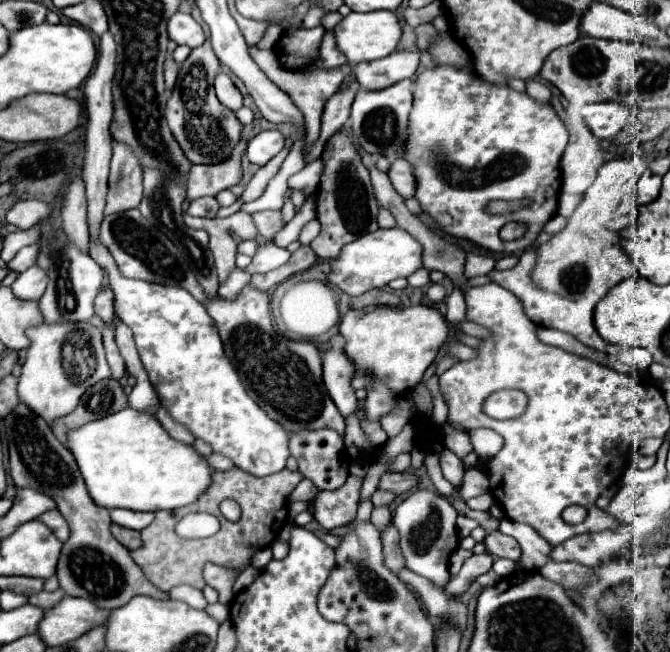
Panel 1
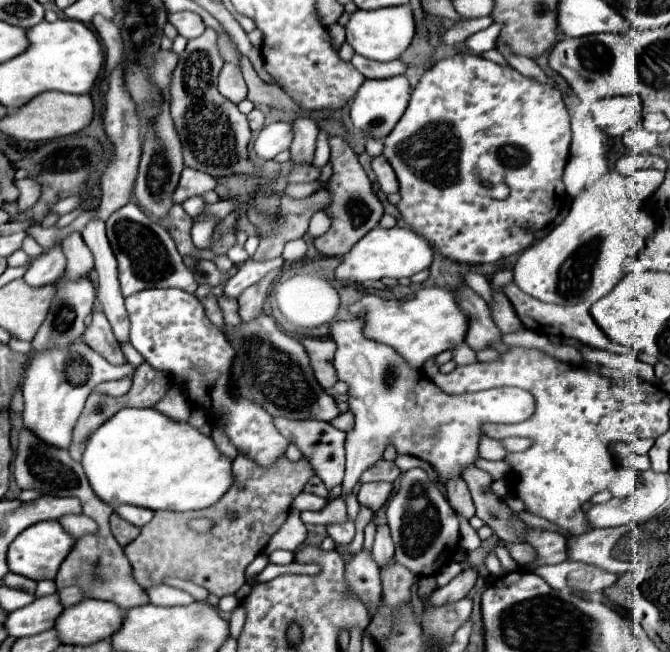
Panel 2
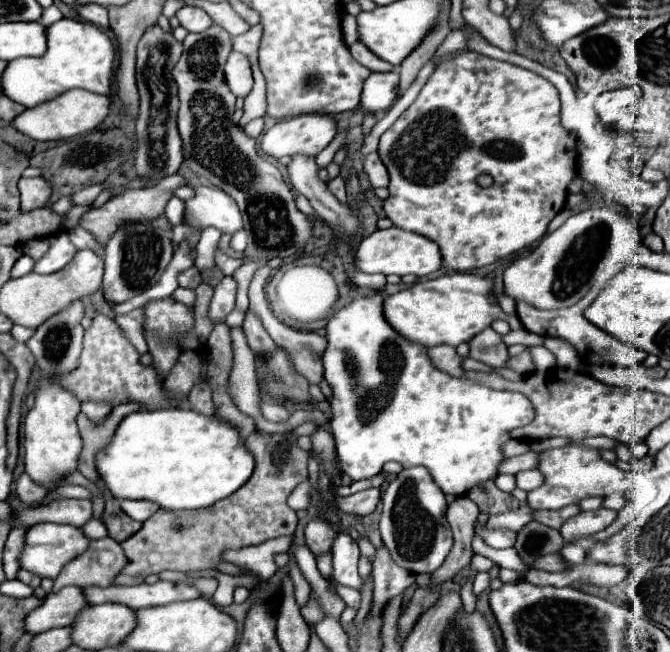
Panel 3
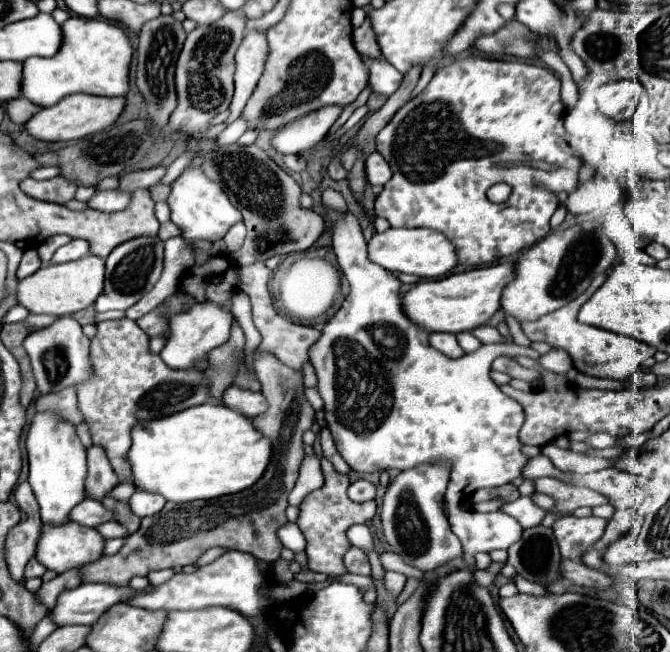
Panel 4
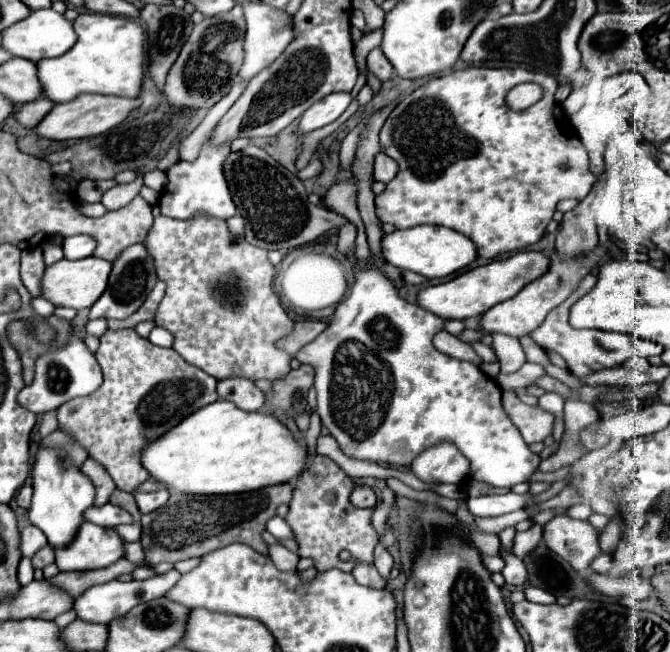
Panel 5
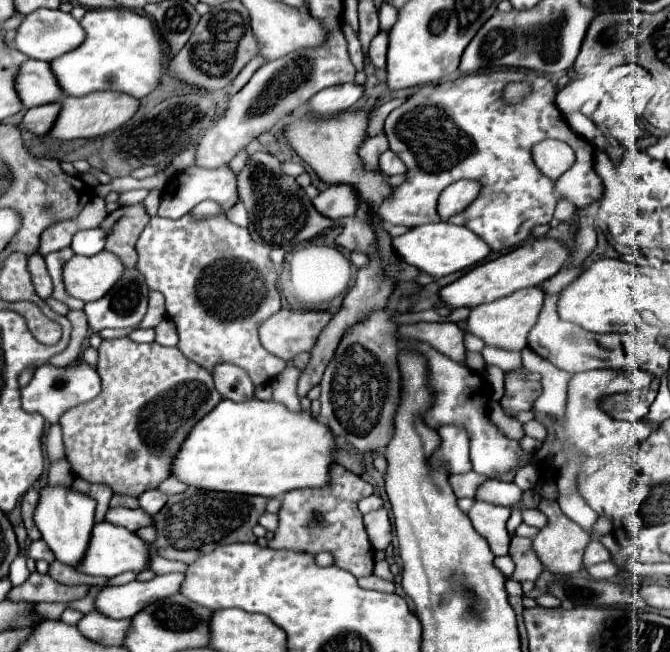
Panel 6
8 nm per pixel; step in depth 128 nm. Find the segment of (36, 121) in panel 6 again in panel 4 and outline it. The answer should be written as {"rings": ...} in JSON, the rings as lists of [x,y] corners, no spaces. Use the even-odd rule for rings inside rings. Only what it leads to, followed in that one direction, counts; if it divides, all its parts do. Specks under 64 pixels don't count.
{"rings":[[[20,96],[18,100],[6,102],[6,112],[8,112],[10,120],[16,122],[16,124],[26,124],[26,122],[28,122],[36,112],[40,112],[40,110],[42,110],[40,106],[32,104],[32,102],[26,100],[24,96]]]}

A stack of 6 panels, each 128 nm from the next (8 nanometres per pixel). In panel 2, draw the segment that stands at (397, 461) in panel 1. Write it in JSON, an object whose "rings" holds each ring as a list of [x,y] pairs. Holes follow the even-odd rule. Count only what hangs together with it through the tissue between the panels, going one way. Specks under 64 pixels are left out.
{"rings":[[[383,458],[379,460],[374,468],[366,470],[360,478],[360,484],[364,482],[394,482],[400,476],[400,468],[394,462],[388,462]]]}

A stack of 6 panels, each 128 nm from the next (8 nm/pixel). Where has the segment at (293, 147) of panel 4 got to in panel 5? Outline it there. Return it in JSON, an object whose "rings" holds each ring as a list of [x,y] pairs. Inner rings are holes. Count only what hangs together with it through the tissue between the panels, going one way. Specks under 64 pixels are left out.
{"rings":[[[332,92],[332,96],[326,96],[324,100],[318,100],[300,118],[300,126],[298,126],[300,134],[308,134],[316,128],[322,128],[322,126],[334,122],[336,118],[342,116],[342,112],[350,106],[350,102],[352,102],[350,92]]]}

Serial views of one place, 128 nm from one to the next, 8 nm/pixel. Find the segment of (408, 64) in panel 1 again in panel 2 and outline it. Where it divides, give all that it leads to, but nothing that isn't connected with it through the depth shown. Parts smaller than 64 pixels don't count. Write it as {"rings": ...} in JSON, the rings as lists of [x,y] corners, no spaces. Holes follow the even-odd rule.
{"rings":[[[354,54],[350,60],[358,72],[362,72],[366,78],[388,78],[388,76],[398,76],[406,72],[406,64],[402,60],[394,62],[376,62],[370,58],[364,58],[360,54]]]}

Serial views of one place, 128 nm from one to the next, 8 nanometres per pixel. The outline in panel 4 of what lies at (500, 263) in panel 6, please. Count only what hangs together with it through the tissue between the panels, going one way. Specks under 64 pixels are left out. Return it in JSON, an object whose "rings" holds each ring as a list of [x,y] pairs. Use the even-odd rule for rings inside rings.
{"rings":[[[496,264],[452,274],[442,280],[418,282],[404,296],[404,312],[410,320],[430,332],[464,332],[482,326],[500,308],[500,296],[506,284],[514,278],[514,264]]]}

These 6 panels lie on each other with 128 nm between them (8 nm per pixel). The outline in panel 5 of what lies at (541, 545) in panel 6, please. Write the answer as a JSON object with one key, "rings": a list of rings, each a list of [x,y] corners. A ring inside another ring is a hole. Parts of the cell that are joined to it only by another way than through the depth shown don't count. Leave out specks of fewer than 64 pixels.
{"rings":[[[556,514],[544,526],[544,544],[560,558],[568,560],[578,572],[586,570],[590,562],[602,552],[598,534],[586,520],[574,520],[566,514]]]}

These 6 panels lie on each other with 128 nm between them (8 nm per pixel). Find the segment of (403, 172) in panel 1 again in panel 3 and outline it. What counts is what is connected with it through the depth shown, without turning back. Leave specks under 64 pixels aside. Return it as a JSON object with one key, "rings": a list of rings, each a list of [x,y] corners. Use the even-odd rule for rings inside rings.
{"rings":[[[372,152],[364,158],[364,172],[368,174],[368,180],[374,188],[388,186],[388,172],[386,172],[386,166],[382,164],[378,152]]]}

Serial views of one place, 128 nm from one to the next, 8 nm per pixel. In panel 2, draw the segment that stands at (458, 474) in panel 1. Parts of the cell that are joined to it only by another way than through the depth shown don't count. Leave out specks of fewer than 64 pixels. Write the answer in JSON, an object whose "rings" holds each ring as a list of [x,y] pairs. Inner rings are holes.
{"rings":[[[462,478],[450,480],[446,484],[446,494],[448,494],[448,502],[456,510],[456,514],[460,514],[468,520],[474,516],[474,504],[470,498],[470,490]]]}

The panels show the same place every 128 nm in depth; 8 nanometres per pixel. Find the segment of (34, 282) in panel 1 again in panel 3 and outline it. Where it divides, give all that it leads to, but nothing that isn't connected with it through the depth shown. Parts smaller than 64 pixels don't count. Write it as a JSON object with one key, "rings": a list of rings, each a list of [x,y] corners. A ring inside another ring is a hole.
{"rings":[[[66,232],[52,234],[48,240],[50,240],[50,250],[48,250],[46,256],[44,256],[42,260],[38,260],[36,266],[34,266],[34,272],[38,272],[38,274],[58,272],[60,268],[64,268],[64,266],[74,258],[74,252],[78,250],[78,248],[68,240],[68,234],[66,234]]]}

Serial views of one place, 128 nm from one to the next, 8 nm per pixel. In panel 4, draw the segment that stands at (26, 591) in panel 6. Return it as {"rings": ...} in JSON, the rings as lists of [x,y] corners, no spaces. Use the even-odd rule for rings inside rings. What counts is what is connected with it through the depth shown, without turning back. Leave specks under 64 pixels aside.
{"rings":[[[254,352],[254,372],[256,378],[262,384],[262,394],[268,400],[268,412],[264,412],[264,416],[256,416],[254,418],[254,426],[268,436],[274,442],[274,458],[268,466],[268,470],[264,472],[264,476],[248,490],[242,490],[238,494],[230,494],[230,496],[220,496],[214,500],[196,500],[196,502],[188,502],[188,504],[172,504],[166,502],[164,508],[156,514],[156,516],[148,516],[142,518],[140,528],[130,534],[124,542],[124,548],[114,554],[114,556],[102,556],[98,562],[92,562],[84,568],[80,568],[80,578],[82,582],[108,582],[108,584],[128,584],[128,580],[132,576],[146,576],[152,570],[162,570],[162,568],[174,568],[174,566],[188,566],[192,564],[200,554],[204,554],[208,548],[214,546],[224,546],[224,548],[232,548],[232,550],[240,550],[240,552],[262,552],[262,560],[266,564],[272,564],[278,556],[280,556],[280,540],[276,536],[276,530],[286,524],[286,516],[284,510],[288,506],[288,494],[296,484],[298,478],[298,468],[300,462],[304,458],[304,450],[302,450],[302,434],[304,430],[308,430],[312,426],[314,420],[314,410],[310,406],[310,402],[304,396],[304,382],[302,382],[302,372],[296,372],[284,364],[280,364],[274,356],[266,354],[260,356]]]}

